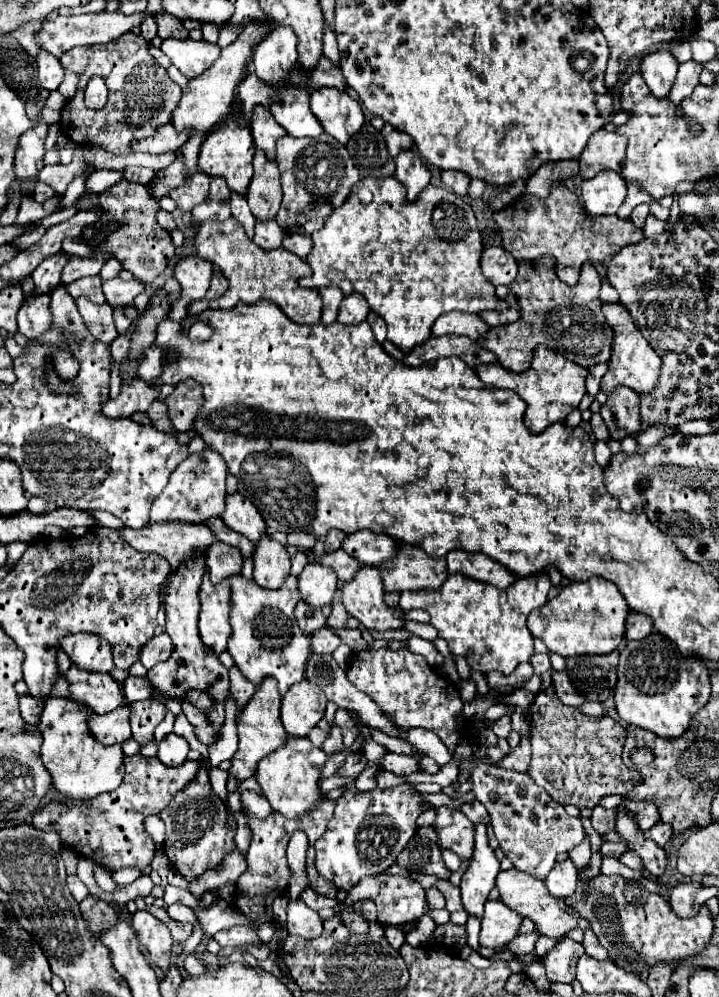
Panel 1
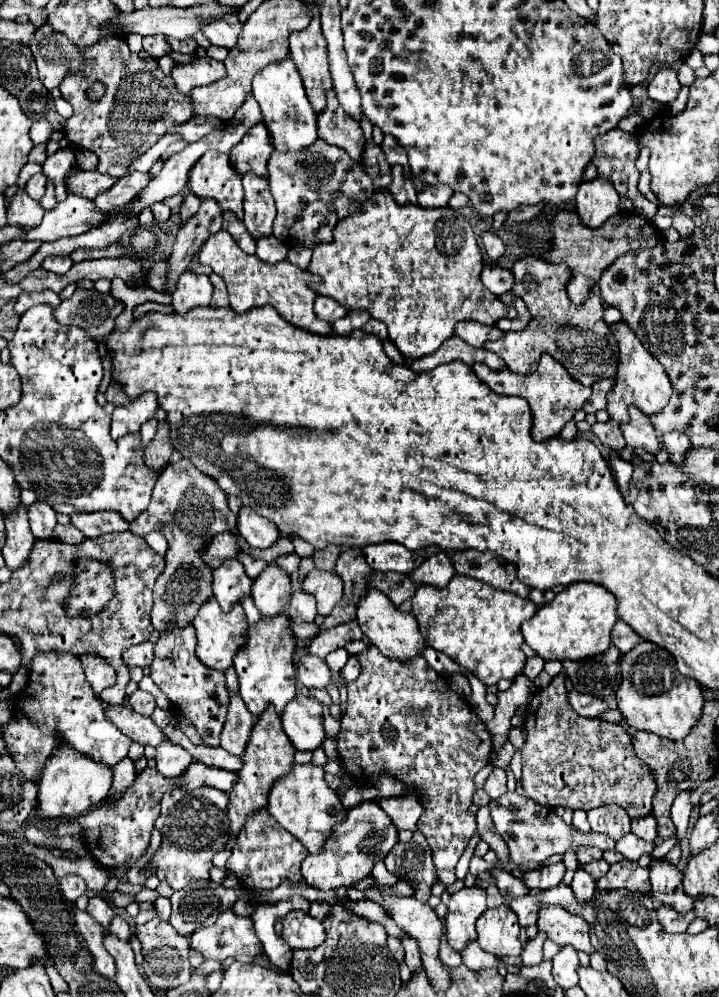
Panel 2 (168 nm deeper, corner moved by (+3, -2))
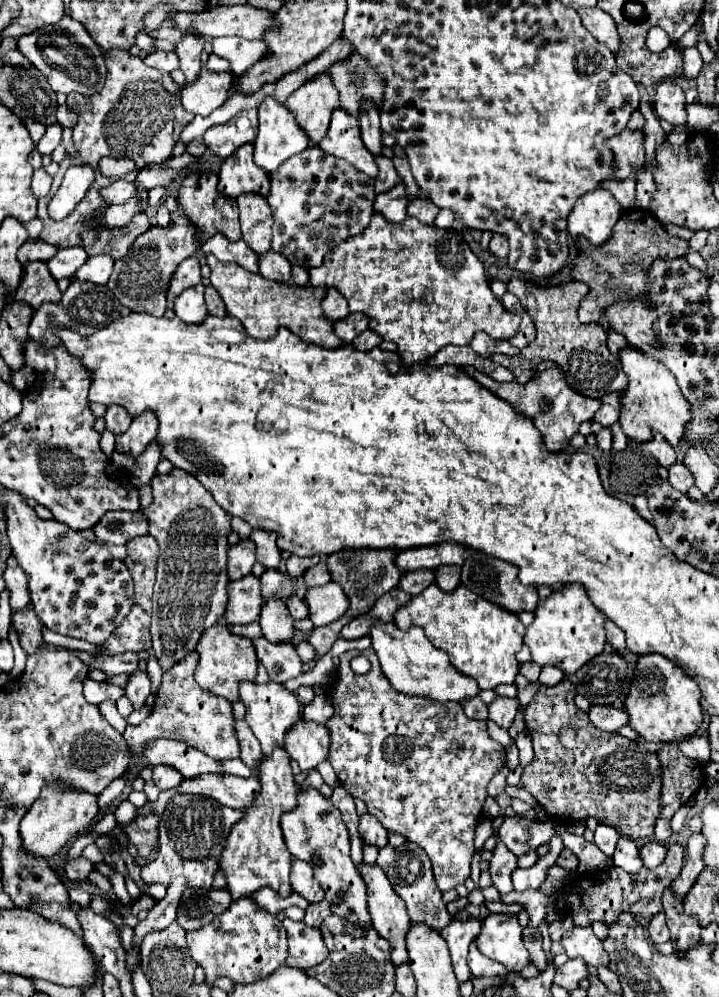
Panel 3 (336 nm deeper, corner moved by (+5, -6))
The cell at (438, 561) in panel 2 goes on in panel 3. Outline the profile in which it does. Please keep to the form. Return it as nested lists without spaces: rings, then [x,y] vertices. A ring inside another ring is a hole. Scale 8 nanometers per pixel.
[[[436,568],[436,584],[444,592],[452,592],[460,586],[460,568]]]

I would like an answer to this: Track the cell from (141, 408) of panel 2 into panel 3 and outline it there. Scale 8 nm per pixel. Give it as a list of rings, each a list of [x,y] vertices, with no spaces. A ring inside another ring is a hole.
[[[144,412],[142,416],[132,420],[126,434],[116,436],[116,452],[138,458],[150,446],[156,434],[158,434],[156,416],[152,412]]]

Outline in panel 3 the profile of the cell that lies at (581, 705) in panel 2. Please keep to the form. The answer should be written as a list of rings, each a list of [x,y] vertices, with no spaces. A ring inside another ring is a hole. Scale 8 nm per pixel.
[[[592,706],[588,716],[592,724],[604,732],[618,732],[622,726],[628,724],[626,710],[612,708],[612,706]]]

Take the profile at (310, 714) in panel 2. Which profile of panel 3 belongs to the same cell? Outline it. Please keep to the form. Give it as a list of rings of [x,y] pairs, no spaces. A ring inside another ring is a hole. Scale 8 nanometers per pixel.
[[[300,720],[286,734],[284,748],[290,758],[298,762],[302,772],[310,772],[316,770],[316,766],[328,758],[330,734],[322,724]]]

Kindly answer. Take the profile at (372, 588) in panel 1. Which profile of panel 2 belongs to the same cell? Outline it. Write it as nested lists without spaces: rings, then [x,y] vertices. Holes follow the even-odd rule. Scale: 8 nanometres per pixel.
[[[368,588],[366,594],[358,600],[356,606],[358,606],[356,608],[358,626],[362,628],[364,636],[368,636],[368,640],[384,656],[390,656],[390,658],[396,658],[396,660],[408,660],[408,658],[420,654],[420,650],[424,648],[426,642],[422,640],[418,624],[416,624],[416,618],[412,614],[400,612],[380,590],[374,590],[374,588]]]

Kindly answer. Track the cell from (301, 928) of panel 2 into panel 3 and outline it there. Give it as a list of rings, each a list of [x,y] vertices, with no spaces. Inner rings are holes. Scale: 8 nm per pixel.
[[[284,918],[282,926],[288,932],[288,946],[290,946],[286,966],[298,966],[306,970],[326,960],[328,948],[318,928],[310,928],[304,922],[294,922],[290,918]]]

